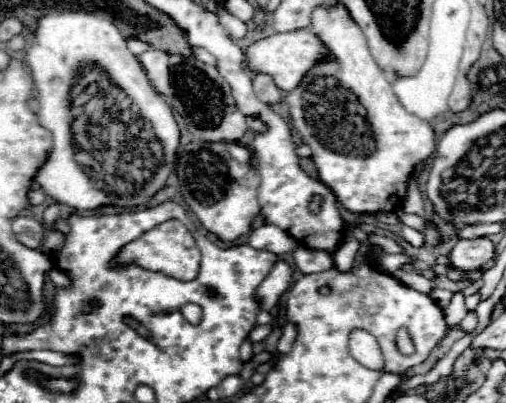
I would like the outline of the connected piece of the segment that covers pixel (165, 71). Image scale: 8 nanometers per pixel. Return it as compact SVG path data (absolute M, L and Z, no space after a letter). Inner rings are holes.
M158 49L144 51L138 61L146 69L146 75L150 83L156 87L158 93L166 95L170 91L170 65L168 65L168 53Z

